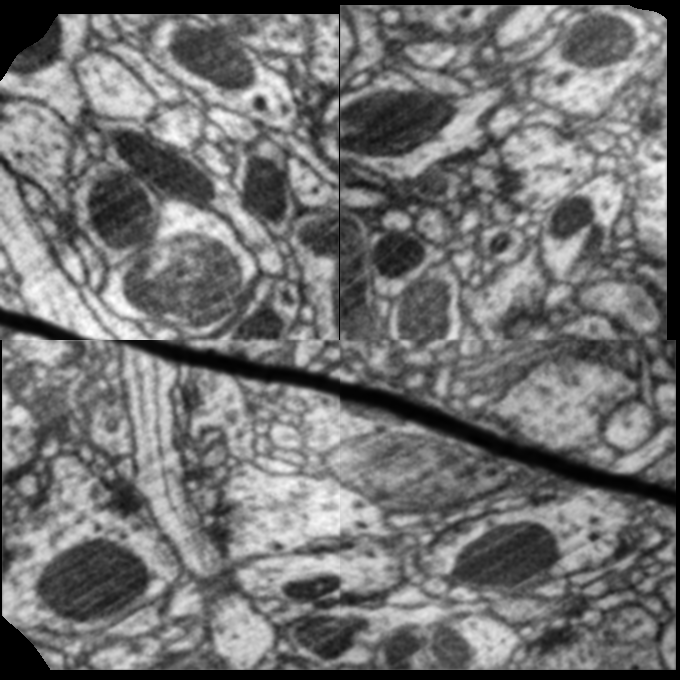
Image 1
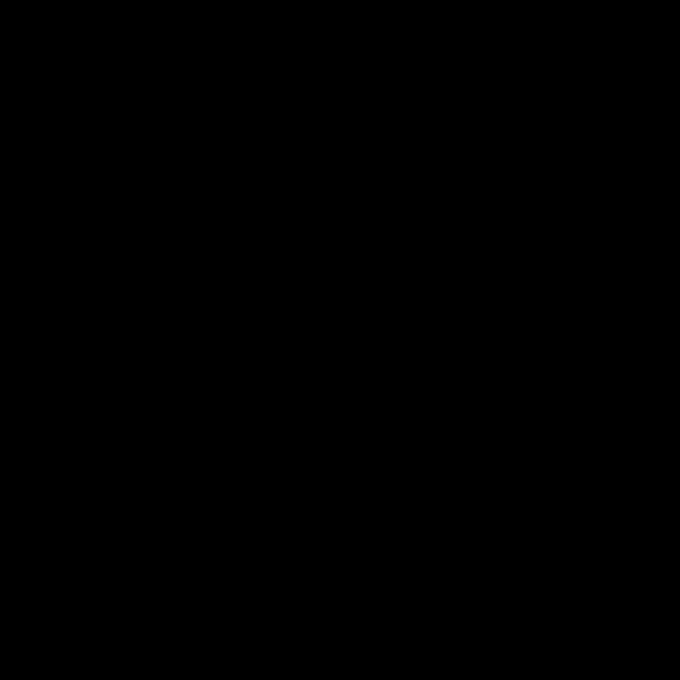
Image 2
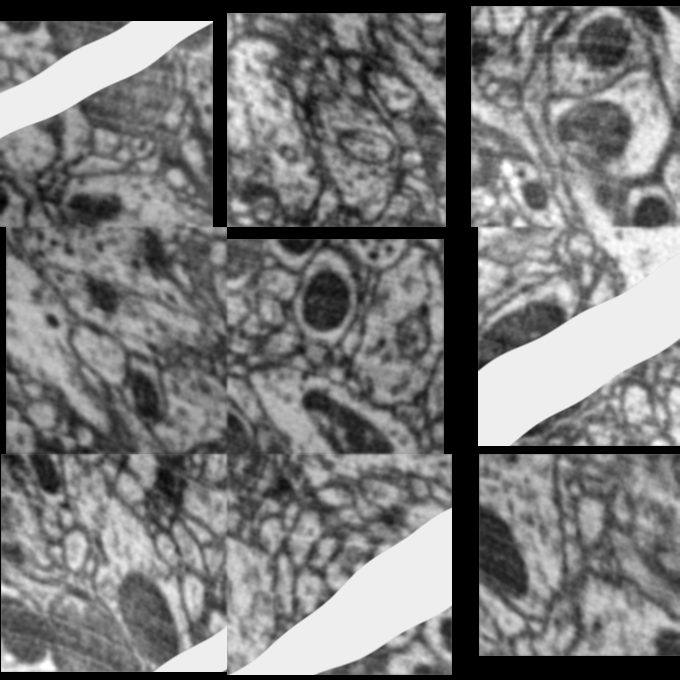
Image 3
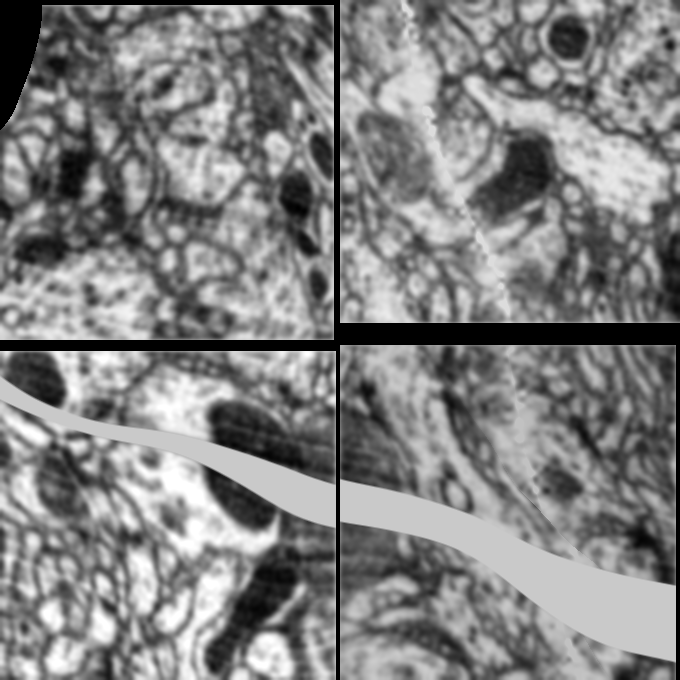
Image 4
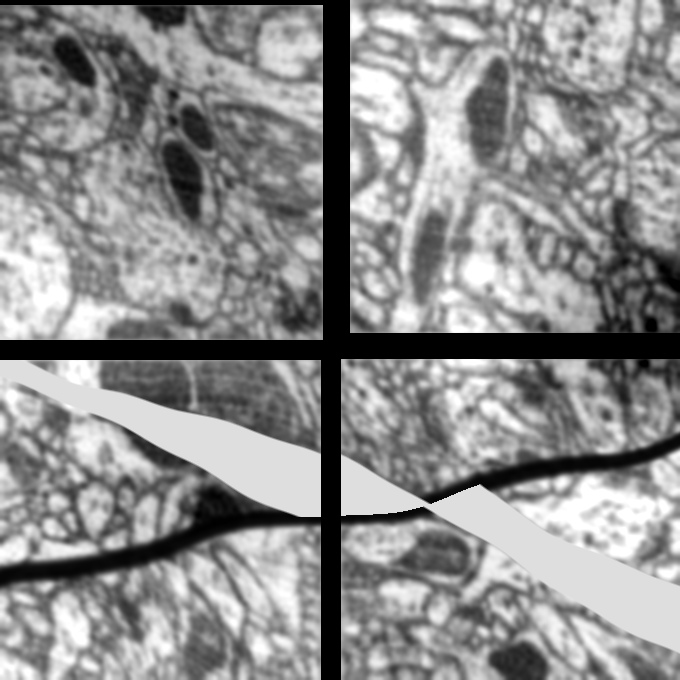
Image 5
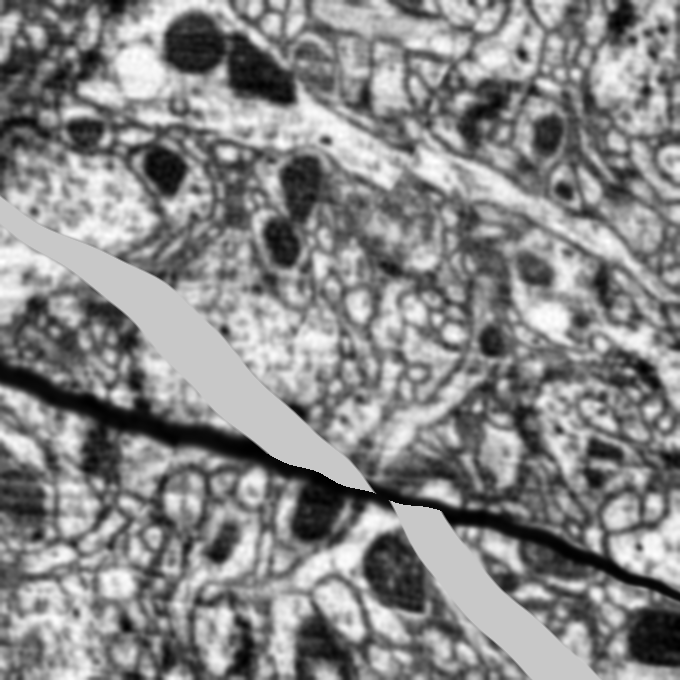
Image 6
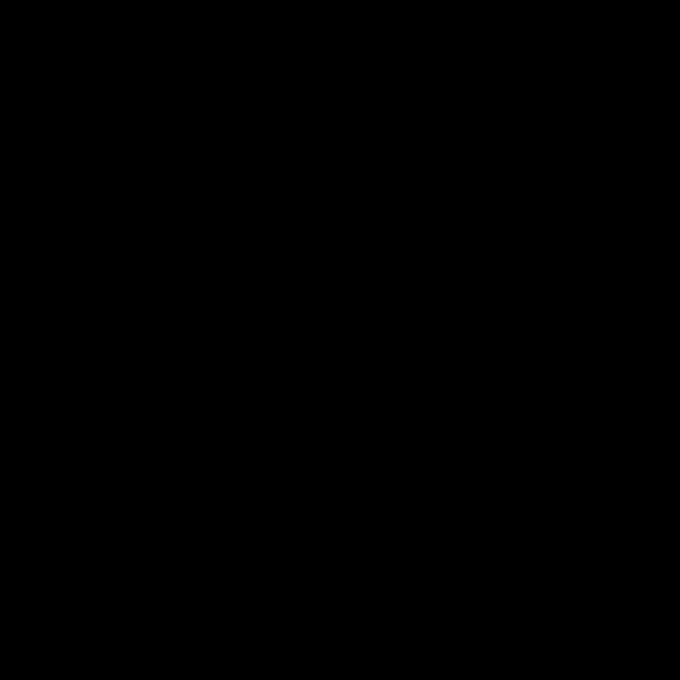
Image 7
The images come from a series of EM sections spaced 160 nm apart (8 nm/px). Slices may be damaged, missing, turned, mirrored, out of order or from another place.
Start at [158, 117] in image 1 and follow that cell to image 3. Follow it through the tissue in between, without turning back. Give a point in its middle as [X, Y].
[286, 284]

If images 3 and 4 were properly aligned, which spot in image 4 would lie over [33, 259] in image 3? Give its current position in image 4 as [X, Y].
[510, 497]

